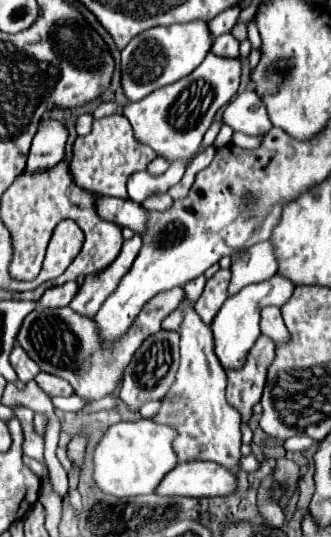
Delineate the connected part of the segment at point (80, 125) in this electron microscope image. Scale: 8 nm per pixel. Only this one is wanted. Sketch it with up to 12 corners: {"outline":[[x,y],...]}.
{"outline":[[91,113],[79,115],[75,133],[87,135],[93,123]]}

